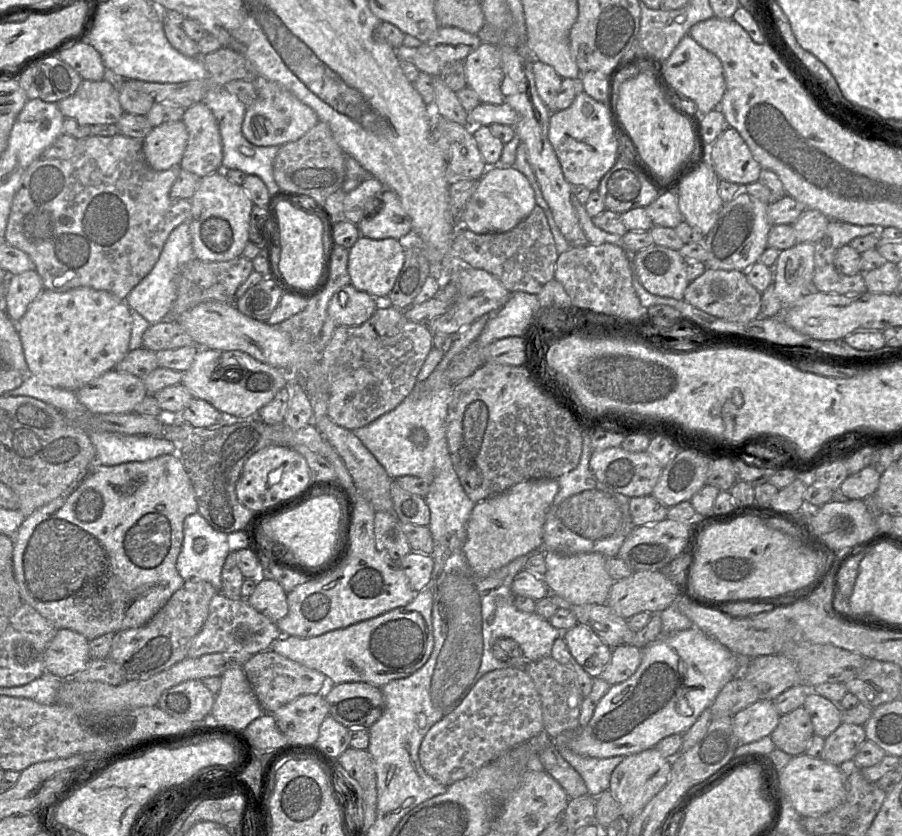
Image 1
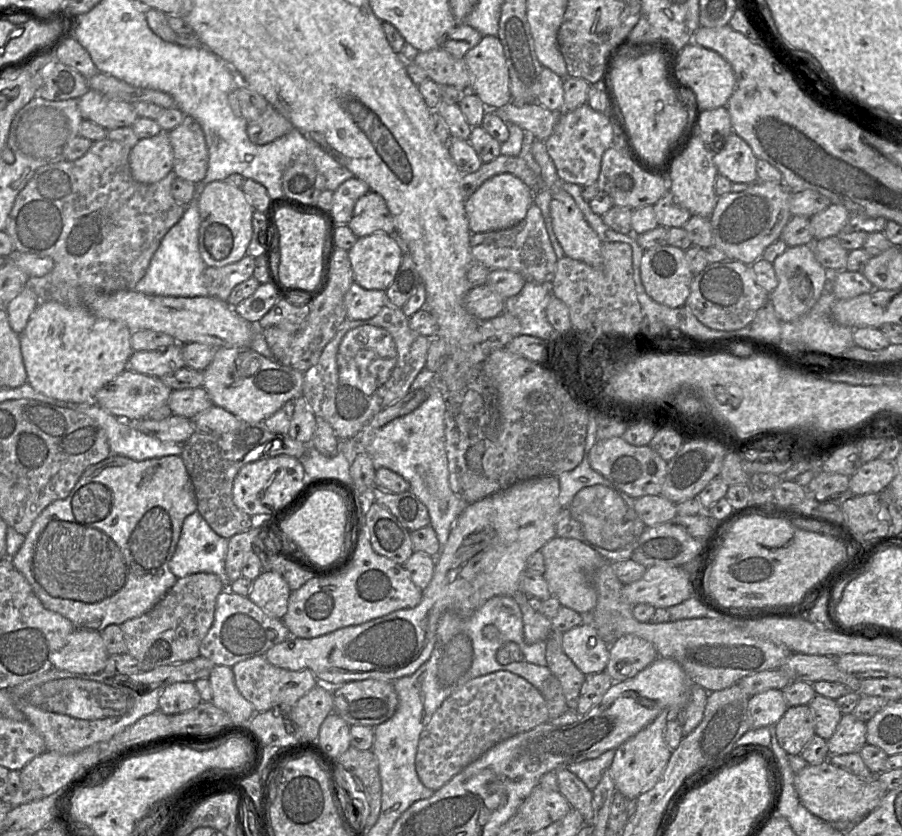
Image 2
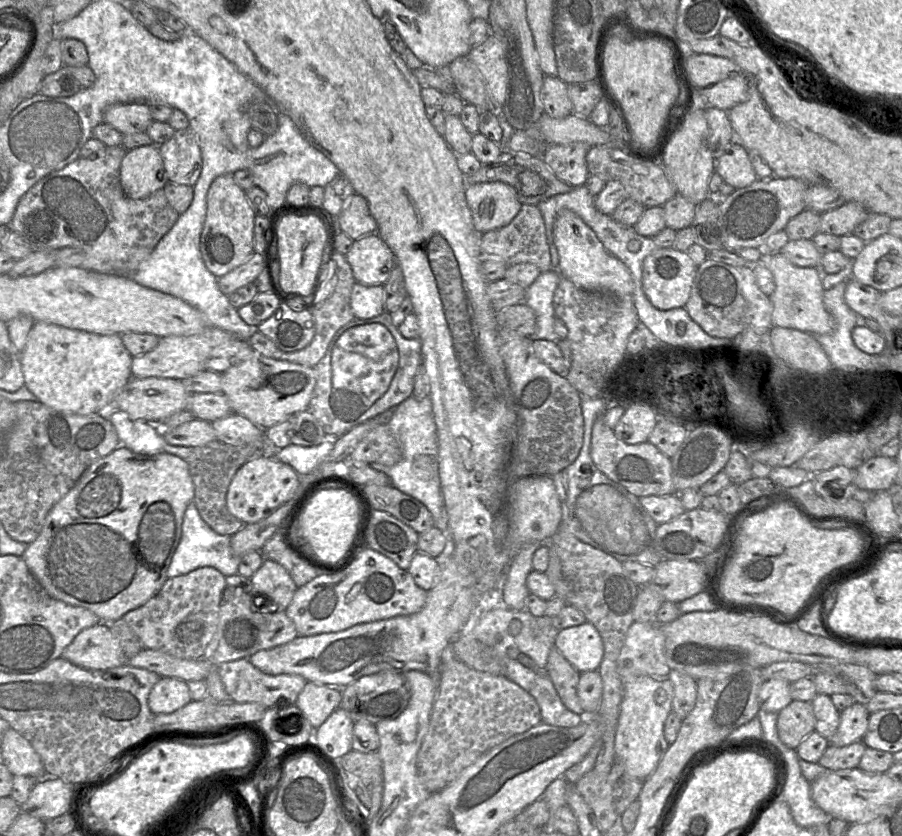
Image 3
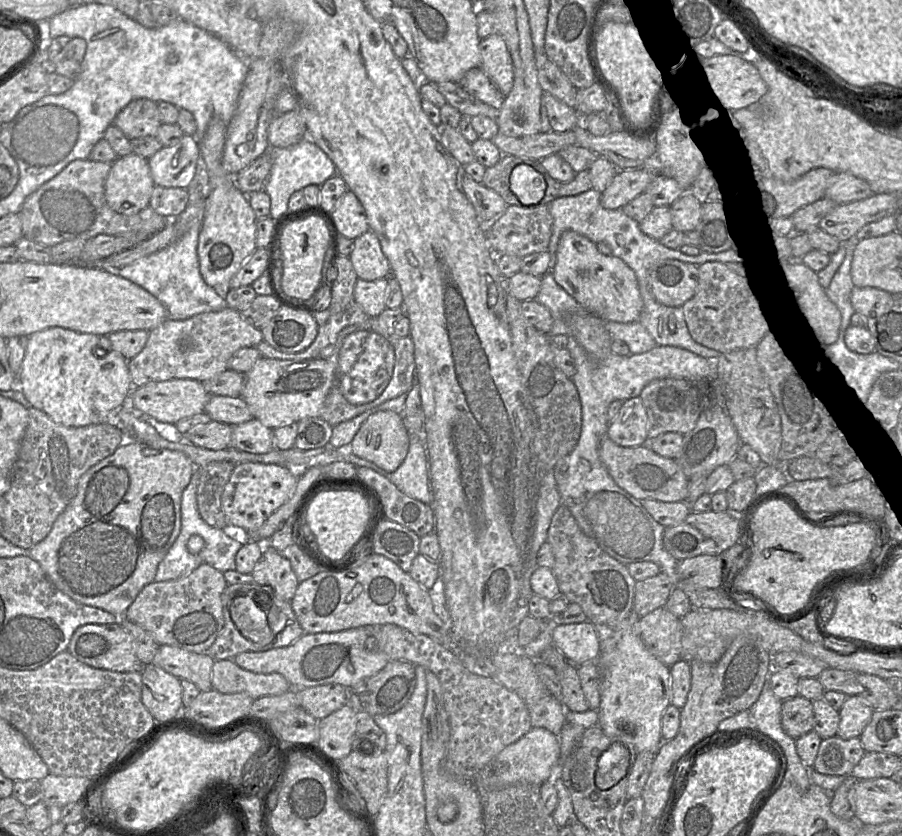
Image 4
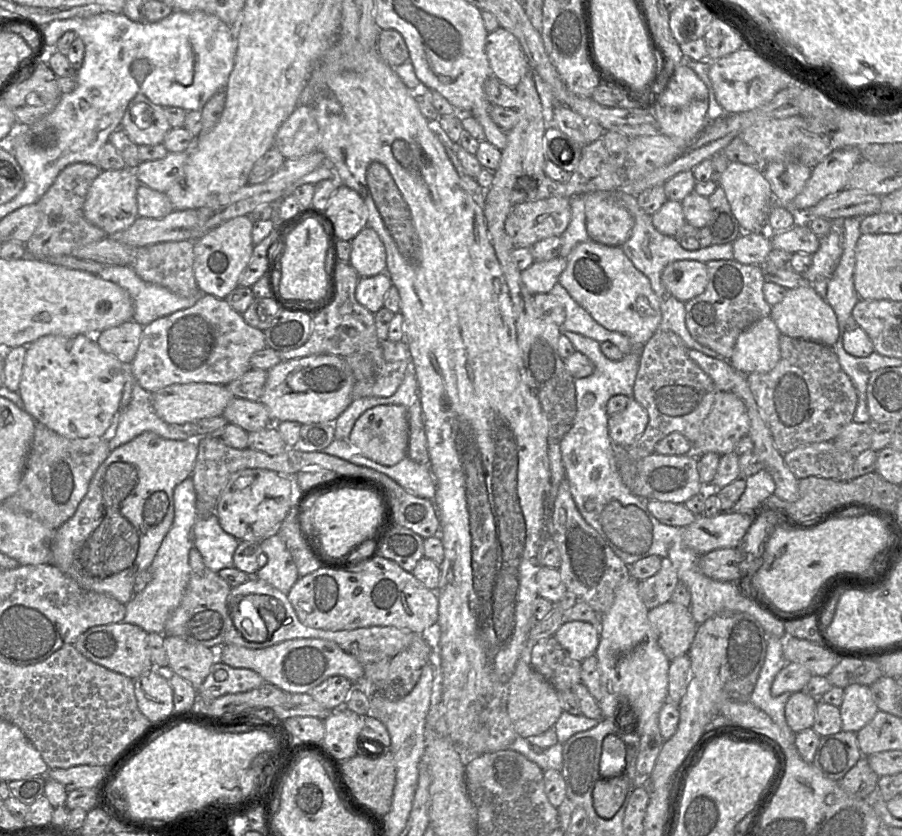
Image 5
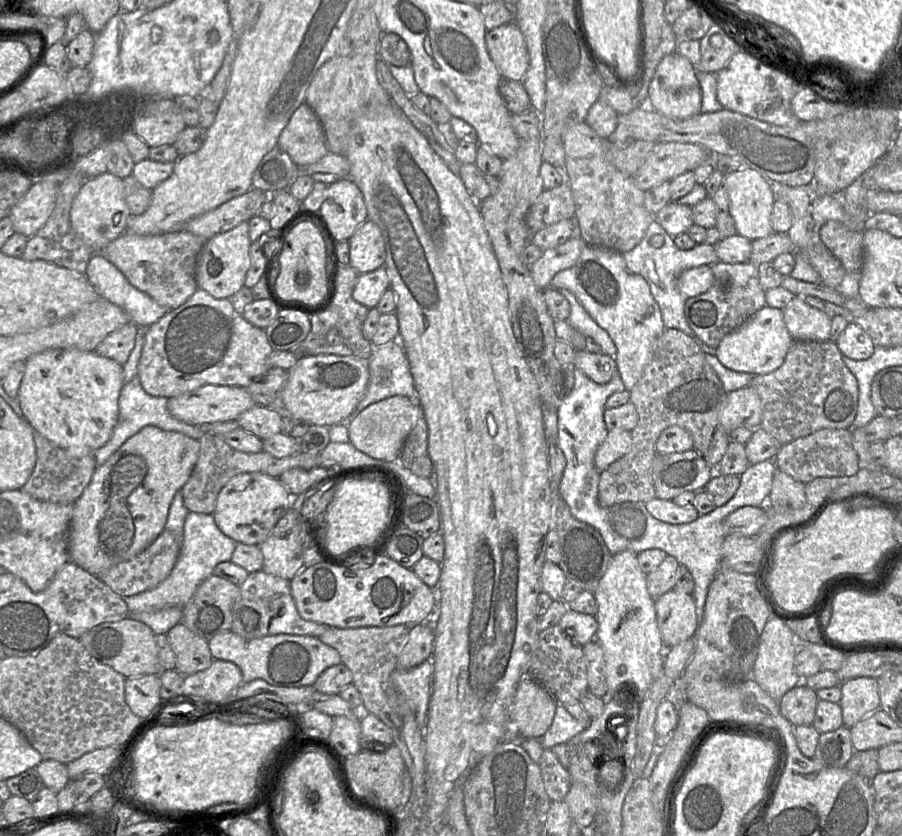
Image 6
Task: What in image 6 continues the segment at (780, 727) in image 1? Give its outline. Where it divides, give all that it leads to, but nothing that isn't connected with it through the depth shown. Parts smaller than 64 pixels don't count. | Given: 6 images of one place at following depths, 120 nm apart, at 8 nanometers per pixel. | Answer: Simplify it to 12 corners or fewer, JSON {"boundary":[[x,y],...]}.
{"boundary":[[801,681],[779,707],[794,726],[812,725],[817,691]]}

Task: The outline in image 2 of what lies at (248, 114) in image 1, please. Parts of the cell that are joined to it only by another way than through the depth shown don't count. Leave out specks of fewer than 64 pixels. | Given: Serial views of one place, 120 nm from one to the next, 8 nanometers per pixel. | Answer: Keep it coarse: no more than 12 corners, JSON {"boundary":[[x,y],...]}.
{"boundary":[[270,104],[247,124],[249,139],[264,145],[294,126]]}

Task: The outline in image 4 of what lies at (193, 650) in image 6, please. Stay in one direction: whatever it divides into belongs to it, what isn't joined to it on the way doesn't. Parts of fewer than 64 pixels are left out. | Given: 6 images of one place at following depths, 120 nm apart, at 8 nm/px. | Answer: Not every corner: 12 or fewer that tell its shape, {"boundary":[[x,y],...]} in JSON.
{"boundary":[[161,645],[152,664],[200,692],[212,690],[207,653]]}

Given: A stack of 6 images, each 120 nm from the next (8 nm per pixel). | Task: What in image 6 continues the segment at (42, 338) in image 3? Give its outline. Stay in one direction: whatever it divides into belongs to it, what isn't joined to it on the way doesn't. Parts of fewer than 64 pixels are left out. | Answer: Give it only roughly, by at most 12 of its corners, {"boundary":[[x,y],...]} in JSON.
{"boundary":[[95,351],[26,360],[18,401],[70,456],[119,418],[123,365]]}

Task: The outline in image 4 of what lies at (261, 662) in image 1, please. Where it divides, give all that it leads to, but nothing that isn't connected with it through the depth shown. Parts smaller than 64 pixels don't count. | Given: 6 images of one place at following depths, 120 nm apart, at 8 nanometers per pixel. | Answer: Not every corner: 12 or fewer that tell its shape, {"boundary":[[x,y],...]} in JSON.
{"boundary":[[214,661],[211,687],[254,700],[294,689],[279,673]]}

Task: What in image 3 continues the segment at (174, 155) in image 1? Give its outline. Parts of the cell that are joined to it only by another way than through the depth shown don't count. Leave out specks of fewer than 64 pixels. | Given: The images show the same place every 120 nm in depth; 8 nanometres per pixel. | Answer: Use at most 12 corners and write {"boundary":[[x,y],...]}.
{"boundary":[[159,146],[128,150],[119,172],[131,199],[168,183]]}

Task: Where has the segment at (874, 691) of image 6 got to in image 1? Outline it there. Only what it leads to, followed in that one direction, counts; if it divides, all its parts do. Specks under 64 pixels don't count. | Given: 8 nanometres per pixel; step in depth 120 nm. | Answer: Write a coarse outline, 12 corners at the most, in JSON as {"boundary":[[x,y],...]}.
{"boundary":[[842,723],[825,739],[823,759],[853,760],[866,739],[864,726]]}

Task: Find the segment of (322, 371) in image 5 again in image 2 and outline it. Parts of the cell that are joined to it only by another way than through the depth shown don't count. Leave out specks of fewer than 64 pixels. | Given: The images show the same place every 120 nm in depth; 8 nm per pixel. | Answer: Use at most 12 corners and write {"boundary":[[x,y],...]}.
{"boundary":[[218,347],[213,404],[242,422],[302,395],[304,373],[250,347]]}

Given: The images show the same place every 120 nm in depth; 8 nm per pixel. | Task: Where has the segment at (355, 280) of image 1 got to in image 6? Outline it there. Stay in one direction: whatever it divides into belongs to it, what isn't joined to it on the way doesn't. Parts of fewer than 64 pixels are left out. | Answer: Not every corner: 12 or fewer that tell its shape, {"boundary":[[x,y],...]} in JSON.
{"boundary":[[367,219],[349,238],[358,274],[385,265],[382,233]]}

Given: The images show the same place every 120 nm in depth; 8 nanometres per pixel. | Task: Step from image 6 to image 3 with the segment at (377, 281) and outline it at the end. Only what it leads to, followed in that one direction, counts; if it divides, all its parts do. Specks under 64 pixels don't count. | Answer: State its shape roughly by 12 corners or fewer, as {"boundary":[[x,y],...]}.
{"boundary":[[355,281],[350,296],[356,318],[385,311],[384,285]]}

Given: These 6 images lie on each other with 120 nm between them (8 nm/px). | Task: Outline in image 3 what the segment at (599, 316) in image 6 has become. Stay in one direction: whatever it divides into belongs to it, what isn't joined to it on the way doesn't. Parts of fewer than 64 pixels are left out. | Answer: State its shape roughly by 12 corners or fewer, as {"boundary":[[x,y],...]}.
{"boundary":[[575,212],[554,223],[559,273],[633,297],[628,267]]}

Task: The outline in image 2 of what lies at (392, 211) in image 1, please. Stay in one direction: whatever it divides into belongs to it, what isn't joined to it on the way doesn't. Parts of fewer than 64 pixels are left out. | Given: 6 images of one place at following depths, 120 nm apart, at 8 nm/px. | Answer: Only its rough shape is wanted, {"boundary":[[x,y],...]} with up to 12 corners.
{"boundary":[[373,191],[356,201],[347,225],[357,238],[395,234],[385,200]]}

